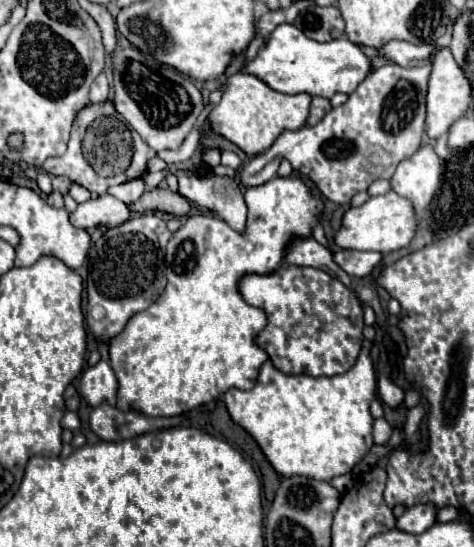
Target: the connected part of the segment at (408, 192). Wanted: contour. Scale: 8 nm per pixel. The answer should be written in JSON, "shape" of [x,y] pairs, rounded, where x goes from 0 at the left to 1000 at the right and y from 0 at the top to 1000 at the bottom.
{"shape":[[[890,263],[865,289],[840,300],[823,336],[835,355],[865,362],[873,380],[890,388],[928,336],[928,318],[928,289],[920,285],[916,267]]]}

